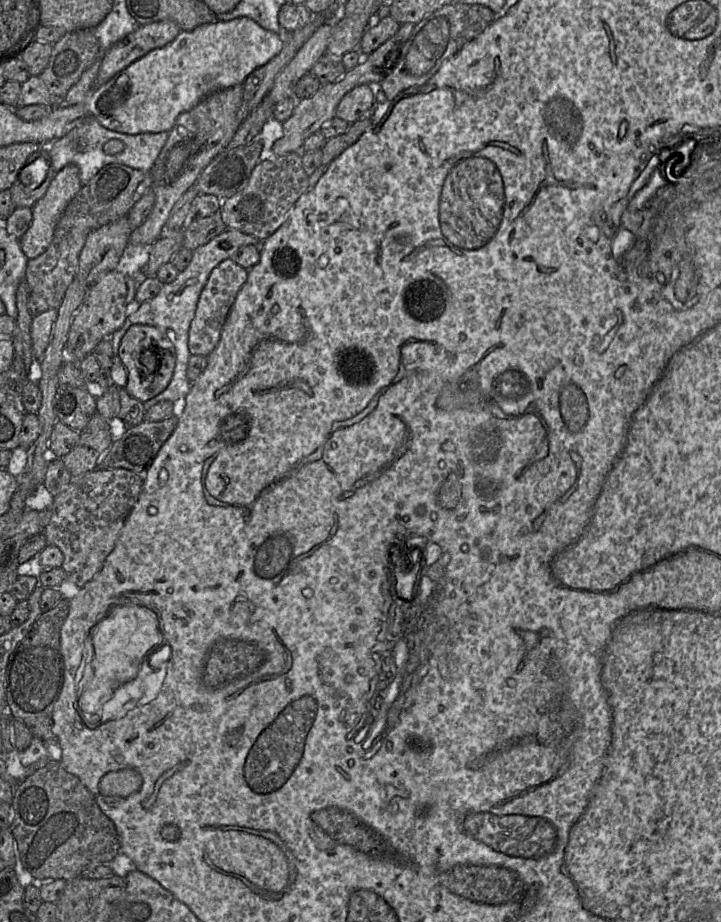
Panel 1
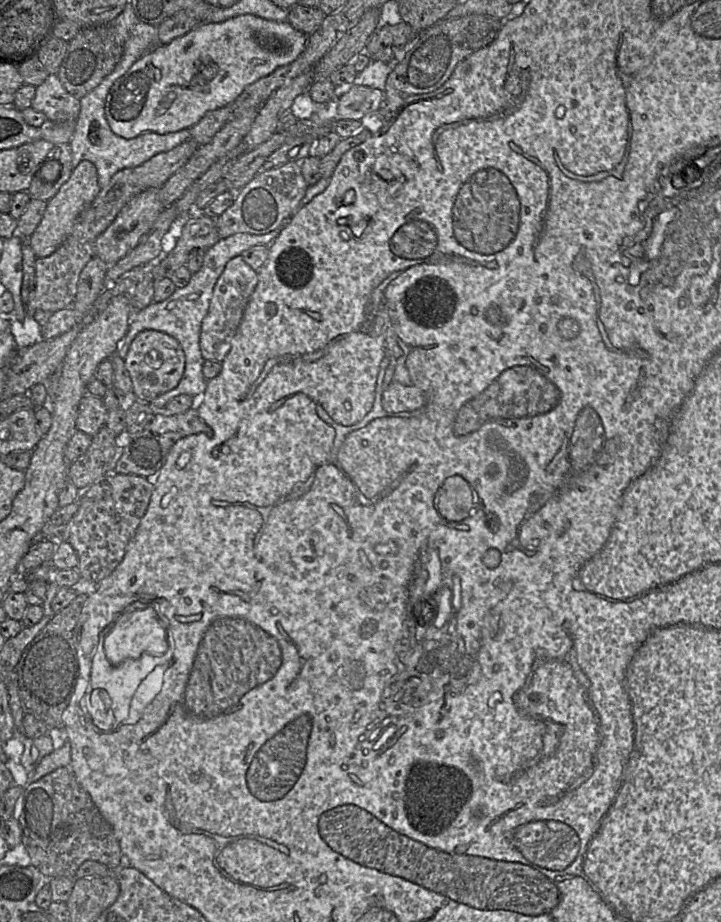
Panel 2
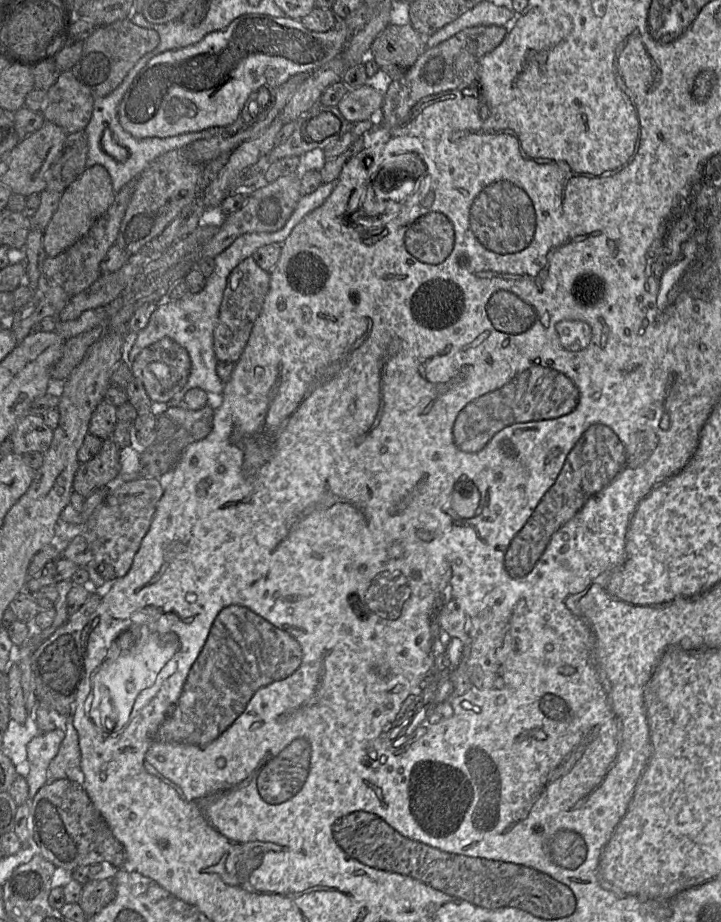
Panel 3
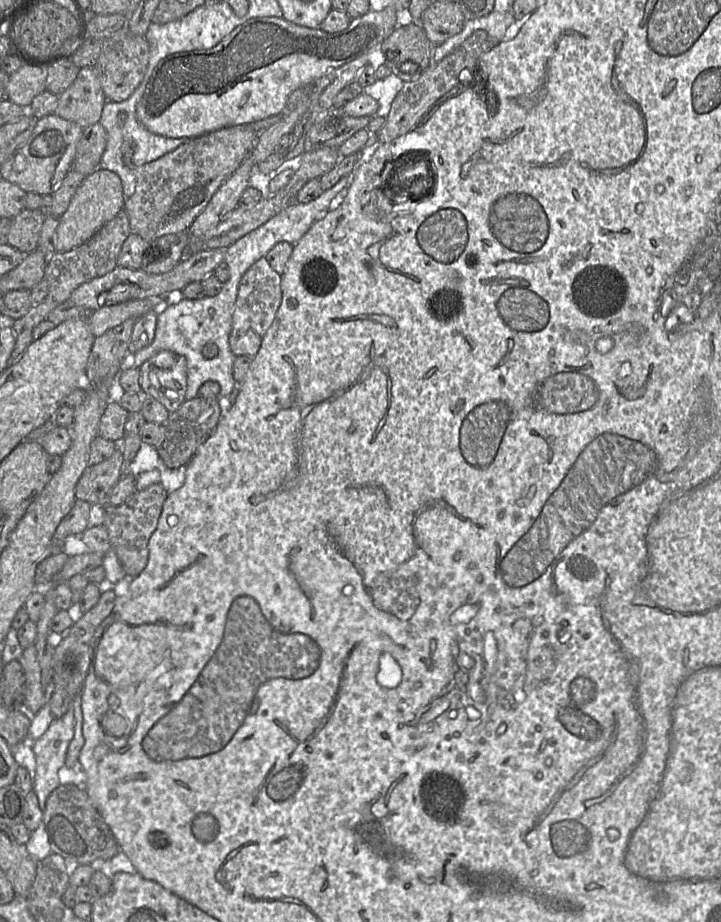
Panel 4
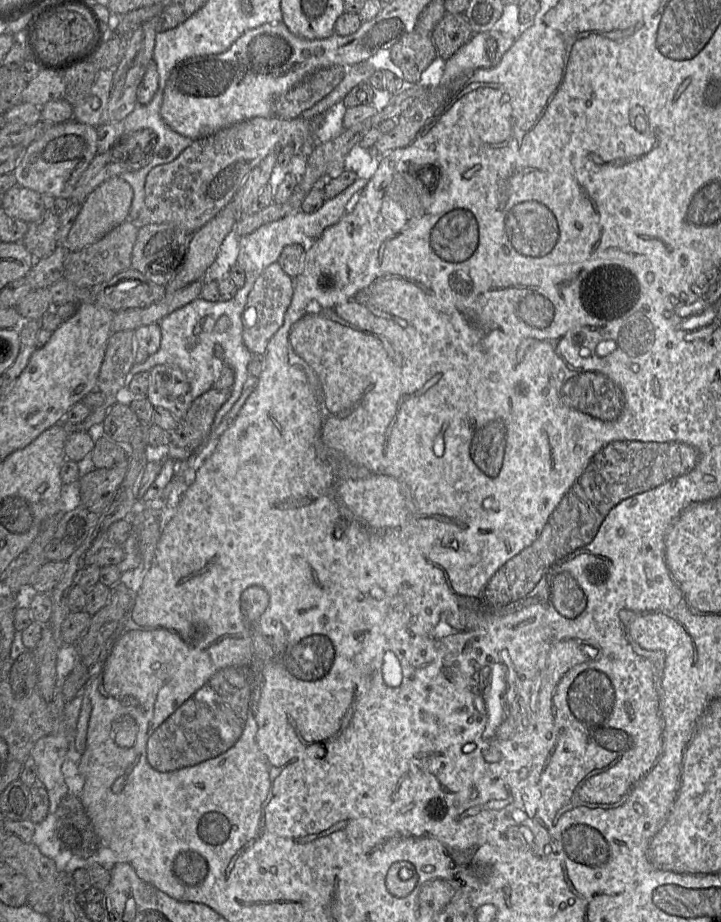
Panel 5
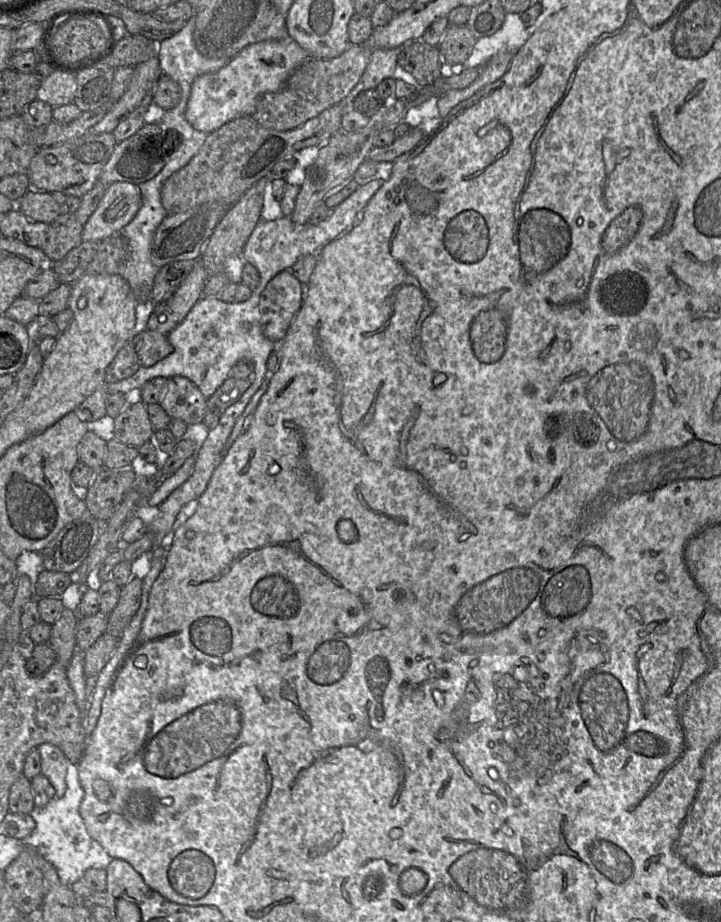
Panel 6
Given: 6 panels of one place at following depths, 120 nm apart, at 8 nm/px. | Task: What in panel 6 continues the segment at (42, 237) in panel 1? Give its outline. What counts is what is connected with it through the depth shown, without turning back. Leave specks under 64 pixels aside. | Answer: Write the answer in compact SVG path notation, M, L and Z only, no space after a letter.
M109 184L96 210L83 225L83 242L102 240L120 232L135 217L141 204L141 192L137 184Z

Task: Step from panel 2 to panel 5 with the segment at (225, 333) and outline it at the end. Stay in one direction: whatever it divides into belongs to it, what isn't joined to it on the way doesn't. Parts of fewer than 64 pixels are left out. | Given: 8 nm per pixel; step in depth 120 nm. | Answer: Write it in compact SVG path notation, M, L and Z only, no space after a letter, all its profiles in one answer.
M277 262L266 267L256 279L242 313L243 343L251 353L265 354L269 341L284 322L293 291L294 279L286 274Z

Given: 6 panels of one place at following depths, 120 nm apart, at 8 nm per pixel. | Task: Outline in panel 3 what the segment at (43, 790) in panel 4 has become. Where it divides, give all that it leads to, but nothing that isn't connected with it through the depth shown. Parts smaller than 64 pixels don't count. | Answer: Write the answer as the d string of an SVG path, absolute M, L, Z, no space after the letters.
M65 728L41 732L27 744L27 760L30 772L26 776L28 799L32 800L38 790L48 784L48 766L56 756L65 737Z

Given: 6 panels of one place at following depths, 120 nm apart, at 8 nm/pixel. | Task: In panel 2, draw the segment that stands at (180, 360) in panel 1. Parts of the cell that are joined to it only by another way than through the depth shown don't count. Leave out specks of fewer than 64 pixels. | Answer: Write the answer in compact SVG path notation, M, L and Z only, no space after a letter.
M287 220L282 228L277 228L266 234L237 233L227 238L220 238L212 247L204 253L204 261L200 270L193 273L189 283L183 288L177 288L166 300L152 302L141 311L131 311L128 322L128 331L123 342L119 345L117 354L125 358L129 346L136 335L144 330L156 330L174 337L181 345L185 354L185 370L179 384L172 390L158 396L151 403L154 409L160 409L172 398L180 394L197 396L203 394L207 387L207 381L203 375L202 367L204 358L200 350L201 324L208 313L210 301L213 295L214 286L225 269L228 261L240 256L245 250L256 246L269 246L280 234L283 228L289 223Z

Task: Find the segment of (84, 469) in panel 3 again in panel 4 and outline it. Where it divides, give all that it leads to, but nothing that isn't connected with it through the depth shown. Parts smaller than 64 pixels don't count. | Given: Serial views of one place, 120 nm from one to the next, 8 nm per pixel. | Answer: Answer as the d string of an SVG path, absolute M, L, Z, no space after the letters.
M120 447L105 461L88 466L76 485L76 499L92 507L105 507L111 490L123 475L123 455Z

